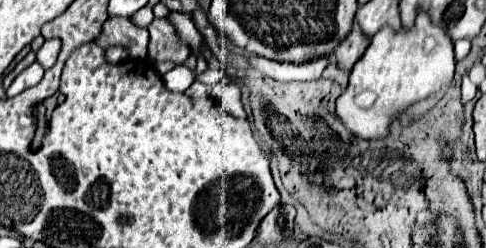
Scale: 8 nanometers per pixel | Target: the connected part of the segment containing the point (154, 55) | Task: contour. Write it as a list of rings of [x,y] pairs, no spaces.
[[[154,19],[148,27],[150,31],[150,45],[148,45],[148,59],[152,63],[158,61],[174,61],[182,65],[188,55],[192,53],[190,45],[180,41],[176,27],[168,19]]]

